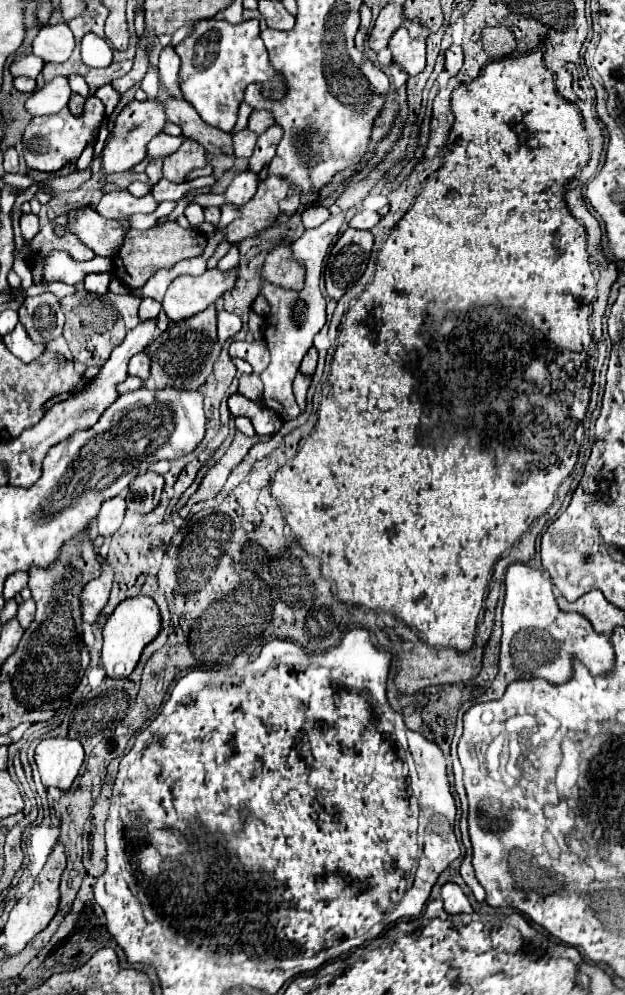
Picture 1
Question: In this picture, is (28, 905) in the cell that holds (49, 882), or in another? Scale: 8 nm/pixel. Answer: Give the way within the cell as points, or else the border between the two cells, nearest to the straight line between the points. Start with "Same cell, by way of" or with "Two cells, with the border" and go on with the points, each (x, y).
Same cell, by way of (43, 900)

